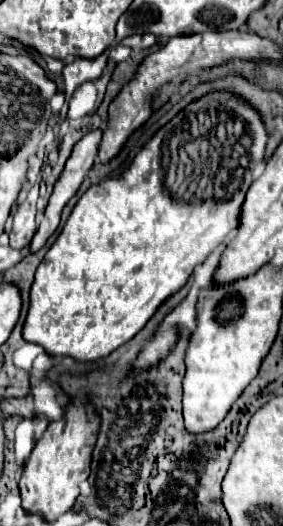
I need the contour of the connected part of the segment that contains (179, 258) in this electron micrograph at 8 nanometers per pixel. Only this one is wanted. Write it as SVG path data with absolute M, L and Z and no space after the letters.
M212 91L212 93L206 93L204 97L192 101L190 105L186 105L184 111L176 113L174 119L170 119L164 127L160 127L144 143L144 147L138 151L134 161L128 165L128 169L120 177L104 179L98 185L92 185L80 197L80 201L76 203L74 211L68 217L62 233L58 235L54 245L48 249L48 253L44 255L44 261L40 263L40 267L36 271L36 279L34 279L34 285L30 291L30 309L28 309L28 317L26 317L24 331L22 331L24 339L28 343L42 345L46 349L46 353L50 353L52 357L68 355L78 361L94 361L94 359L106 357L114 349L118 349L120 345L130 341L150 321L150 317L158 311L158 307L186 285L194 267L202 265L208 259L208 255L218 245L224 243L224 239L228 235L236 233L238 217L242 215L242 201L246 199L246 191L252 185L252 175L254 175L258 163L264 163L264 151L266 151L266 127L262 125L262 117L258 117L258 109L254 109L254 105L246 105L246 101L242 101L242 97L238 97L236 93Z

